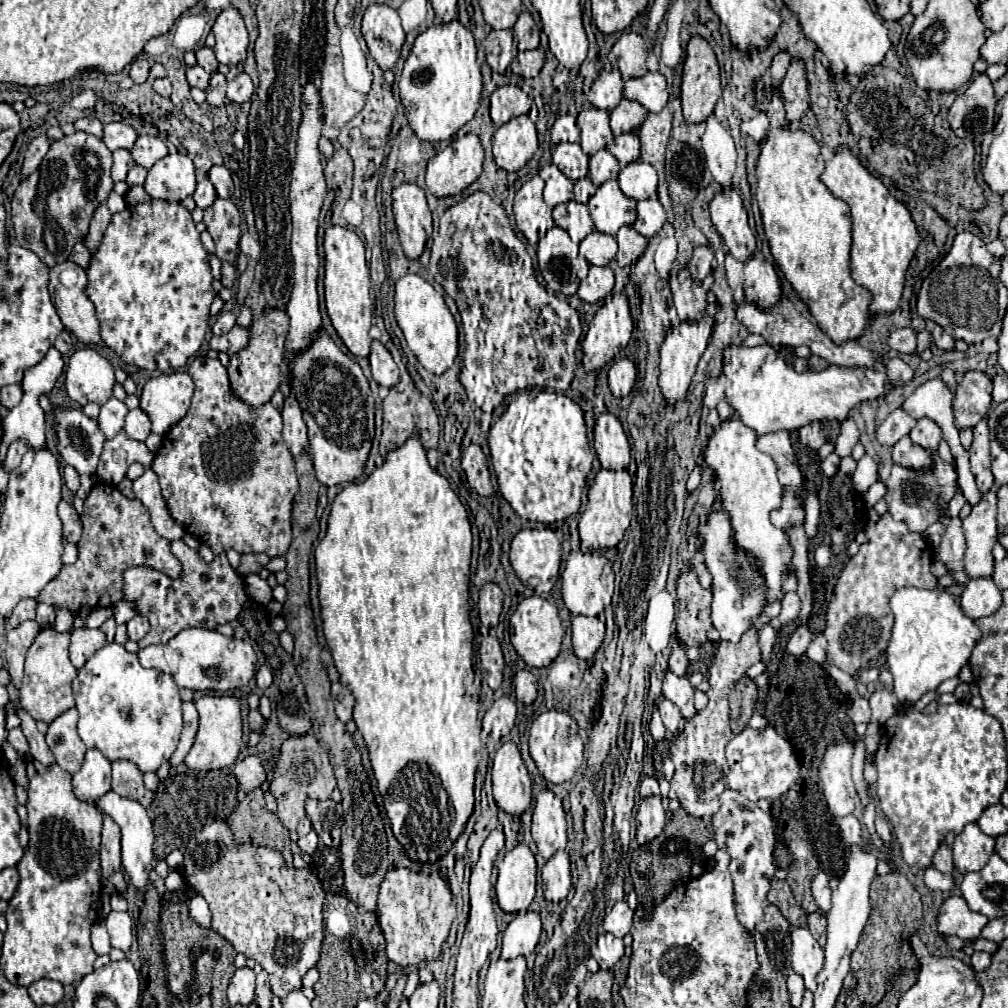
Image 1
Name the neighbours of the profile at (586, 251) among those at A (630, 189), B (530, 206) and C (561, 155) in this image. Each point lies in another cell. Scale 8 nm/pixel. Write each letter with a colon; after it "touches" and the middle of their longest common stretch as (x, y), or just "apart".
A: apart
B: apart
C: apart

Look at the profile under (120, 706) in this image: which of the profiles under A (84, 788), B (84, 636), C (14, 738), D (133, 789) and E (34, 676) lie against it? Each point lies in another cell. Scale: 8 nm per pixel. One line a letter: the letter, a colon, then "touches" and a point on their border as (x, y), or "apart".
A: touches (101, 754)
B: touches (91, 656)
C: apart
D: touches (129, 762)
E: touches (72, 688)

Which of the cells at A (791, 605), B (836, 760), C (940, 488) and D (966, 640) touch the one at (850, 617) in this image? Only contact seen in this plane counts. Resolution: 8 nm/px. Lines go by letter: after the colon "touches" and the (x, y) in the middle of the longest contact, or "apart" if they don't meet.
A: apart
B: apart
C: touches (905, 524)
D: touches (891, 609)

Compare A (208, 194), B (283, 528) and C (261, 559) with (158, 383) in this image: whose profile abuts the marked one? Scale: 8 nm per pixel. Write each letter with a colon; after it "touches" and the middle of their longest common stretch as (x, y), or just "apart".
A: apart
B: touches (190, 402)
C: apart

